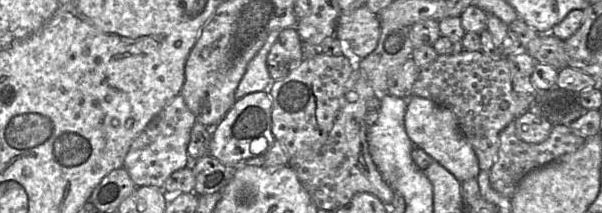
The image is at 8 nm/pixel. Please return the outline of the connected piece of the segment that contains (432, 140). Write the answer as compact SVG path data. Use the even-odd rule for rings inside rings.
M410 96L407 99L404 125L406 134L412 143L424 150L461 183L476 178L480 173L477 155L461 131L456 116L449 109L429 99Z

